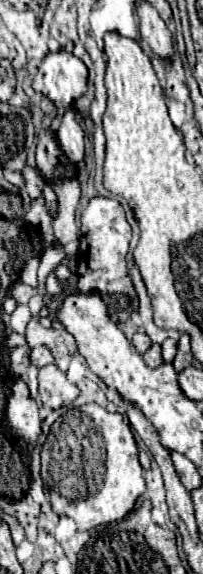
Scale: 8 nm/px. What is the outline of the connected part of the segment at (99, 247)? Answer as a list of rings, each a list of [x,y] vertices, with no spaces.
[[[93,198],[81,214],[81,240],[77,250],[77,276],[81,292],[109,292],[109,294],[127,294],[131,306],[125,312],[119,312],[119,322],[125,322],[131,312],[139,308],[137,292],[133,288],[129,268],[127,268],[127,248],[131,240],[131,226],[125,218],[125,210],[117,200],[111,198]]]

